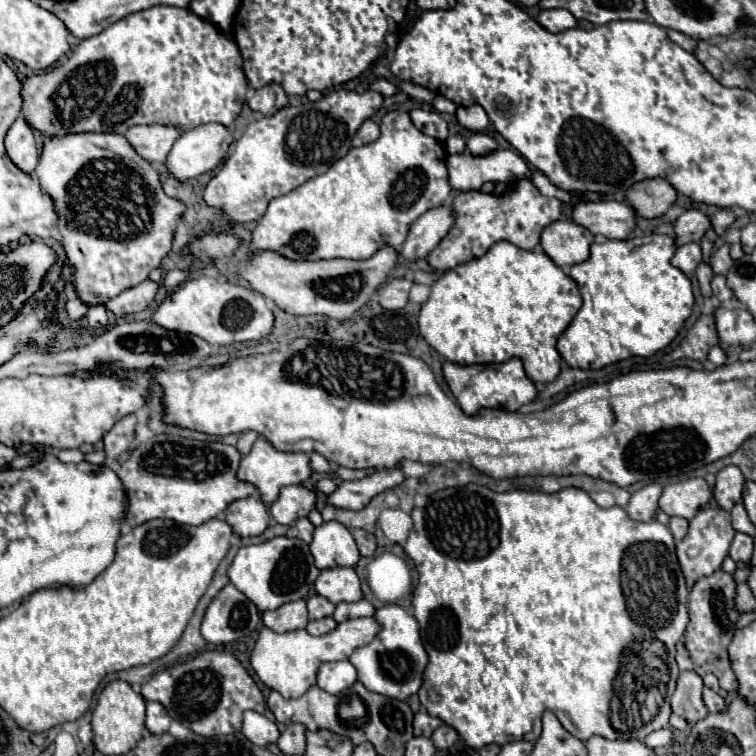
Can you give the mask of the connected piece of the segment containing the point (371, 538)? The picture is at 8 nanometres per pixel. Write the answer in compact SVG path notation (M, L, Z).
M353 529L351 533L353 533L355 541L357 541L357 547L359 547L361 555L373 555L375 553L377 545L375 545L375 535L373 533L369 533L365 529Z

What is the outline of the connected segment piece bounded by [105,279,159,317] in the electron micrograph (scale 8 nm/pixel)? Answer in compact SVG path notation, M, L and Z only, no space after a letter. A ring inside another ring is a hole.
M145 279L137 287L131 287L129 291L123 291L115 299L111 299L105 307L109 311L113 311L117 317L123 317L129 313L139 313L139 311L145 311L153 305L157 291L159 291L159 283Z

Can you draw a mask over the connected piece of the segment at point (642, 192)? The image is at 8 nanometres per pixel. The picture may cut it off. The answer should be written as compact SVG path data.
M645 179L627 191L627 203L641 217L661 217L677 199L677 191L665 179Z

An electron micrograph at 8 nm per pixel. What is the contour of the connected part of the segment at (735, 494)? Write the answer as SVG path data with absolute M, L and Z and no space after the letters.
M729 465L717 473L717 483L713 489L713 497L719 503L721 509L729 511L735 503L741 503L741 491L743 491L745 477L741 475L739 467Z

